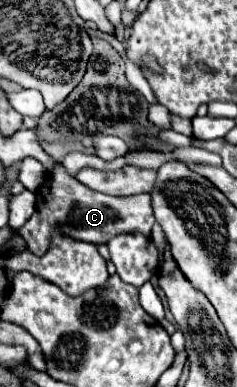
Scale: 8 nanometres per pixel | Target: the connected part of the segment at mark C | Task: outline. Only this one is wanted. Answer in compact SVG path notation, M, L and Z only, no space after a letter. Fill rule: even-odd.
M55 165L47 171L45 183L39 187L37 207L31 219L19 227L19 235L27 241L27 247L37 257L45 255L47 247L51 245L51 237L59 231L71 239L87 241L87 243L107 243L113 235L119 233L133 233L141 231L143 235L151 235L153 225L153 209L149 195L131 195L131 197L113 197L99 191L93 191L71 177L61 165Z

